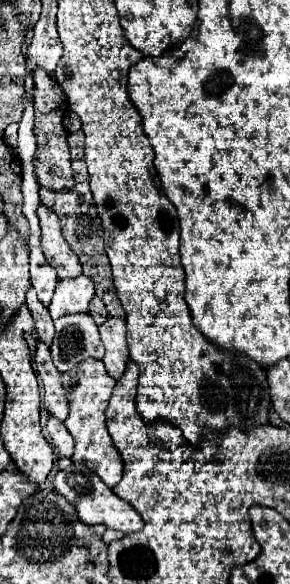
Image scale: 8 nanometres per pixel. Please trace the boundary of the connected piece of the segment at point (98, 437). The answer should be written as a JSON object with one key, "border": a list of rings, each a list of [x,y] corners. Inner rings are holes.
{"border":[[[88,359],[82,361],[74,371],[68,371],[62,375],[62,385],[68,387],[68,397],[70,397],[70,413],[64,425],[68,427],[70,435],[76,441],[76,449],[72,455],[74,463],[82,463],[88,469],[92,469],[110,489],[116,487],[116,483],[122,479],[124,471],[124,461],[114,447],[108,429],[106,429],[106,407],[110,401],[110,395],[114,391],[114,379],[108,377],[104,363],[98,359]]]}

